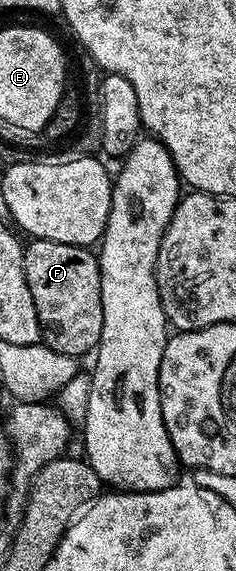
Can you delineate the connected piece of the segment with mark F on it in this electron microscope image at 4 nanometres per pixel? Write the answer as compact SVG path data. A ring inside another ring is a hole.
M31 238L24 247L24 273L42 326L42 342L56 353L82 357L100 341L104 309L100 301L100 269L90 247Z

